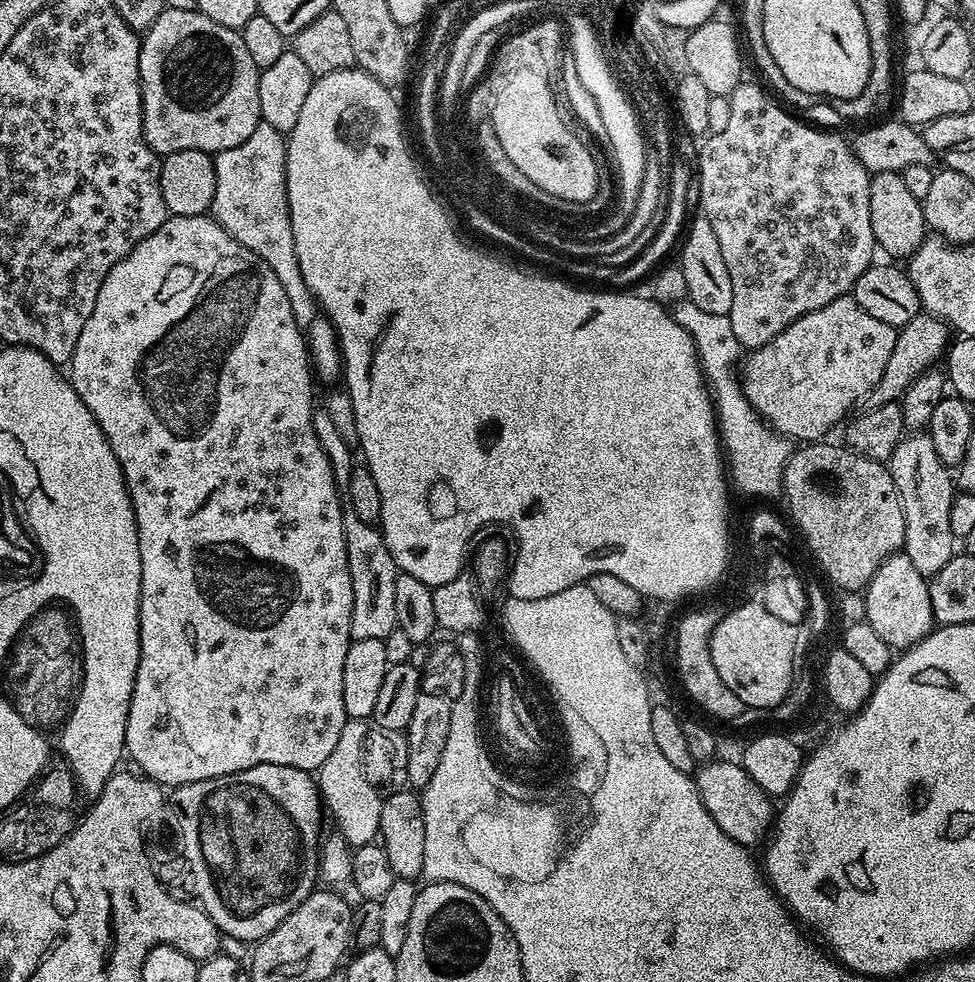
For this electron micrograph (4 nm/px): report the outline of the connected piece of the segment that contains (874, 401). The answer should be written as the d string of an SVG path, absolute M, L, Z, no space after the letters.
M921 314L910 318L910 322L906 322L898 329L894 350L890 350L890 362L886 362L886 370L882 370L882 378L874 382L874 390L864 395L863 407L869 409L883 404L897 403L921 374L941 363L942 357L947 353L949 343L950 329L937 316Z

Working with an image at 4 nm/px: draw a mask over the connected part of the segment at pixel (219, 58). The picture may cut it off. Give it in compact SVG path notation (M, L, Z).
M165 7L162 14L143 33L140 42L140 89L142 90L142 130L146 142L156 155L163 158L174 154L178 150L202 150L203 152L217 153L222 150L230 150L234 146L242 146L250 134L260 123L260 107L258 106L258 82L260 81L261 69L254 66L254 58L250 58L250 53L246 50L246 42L242 42L239 31L235 28L227 28L202 14L198 10L174 10Z

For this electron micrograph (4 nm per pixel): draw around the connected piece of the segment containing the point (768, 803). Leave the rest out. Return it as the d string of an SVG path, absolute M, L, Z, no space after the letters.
M716 758L711 762L701 763L695 769L696 789L710 818L714 818L714 822L718 822L720 829L734 842L753 846L752 844L758 843L760 839L763 841L769 835L774 823L773 797L767 796L762 790L762 786L758 786L758 782L754 782L754 778L750 778L743 763L731 764L728 760L720 759Z

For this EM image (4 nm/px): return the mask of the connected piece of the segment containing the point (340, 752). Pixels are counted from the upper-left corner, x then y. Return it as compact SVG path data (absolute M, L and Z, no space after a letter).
M347 720L338 734L338 743L318 769L318 787L325 809L332 811L338 834L353 849L373 843L380 836L379 820L382 818L383 799L381 792L370 784L363 770L363 742L369 732L367 720Z

